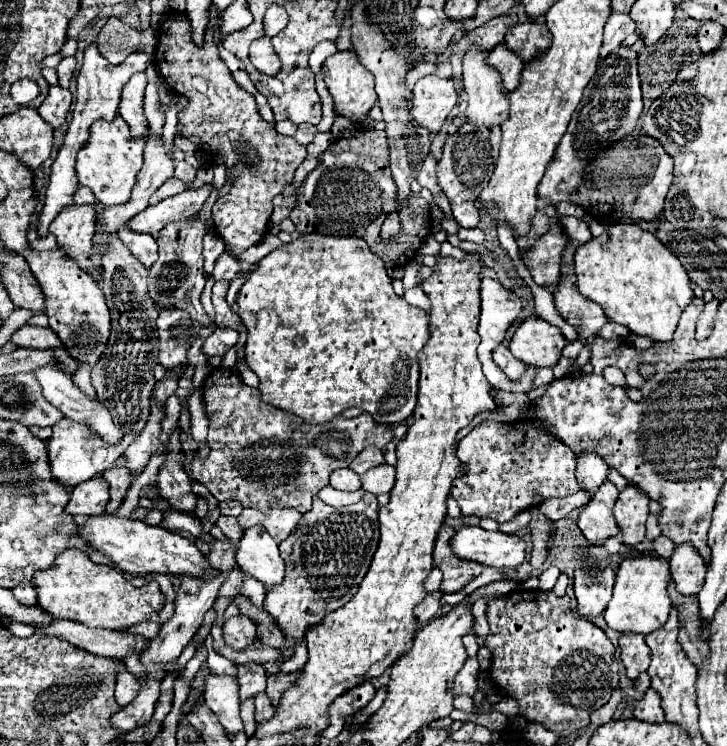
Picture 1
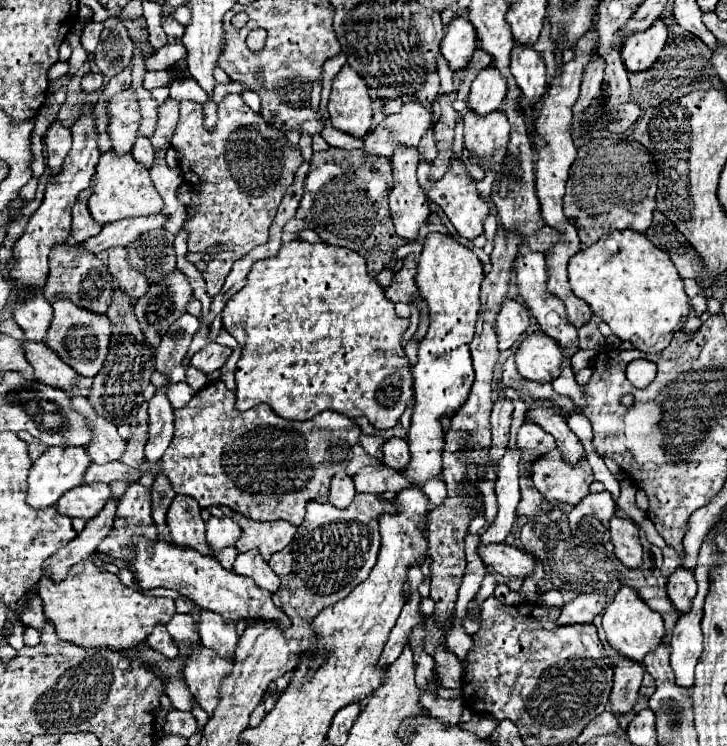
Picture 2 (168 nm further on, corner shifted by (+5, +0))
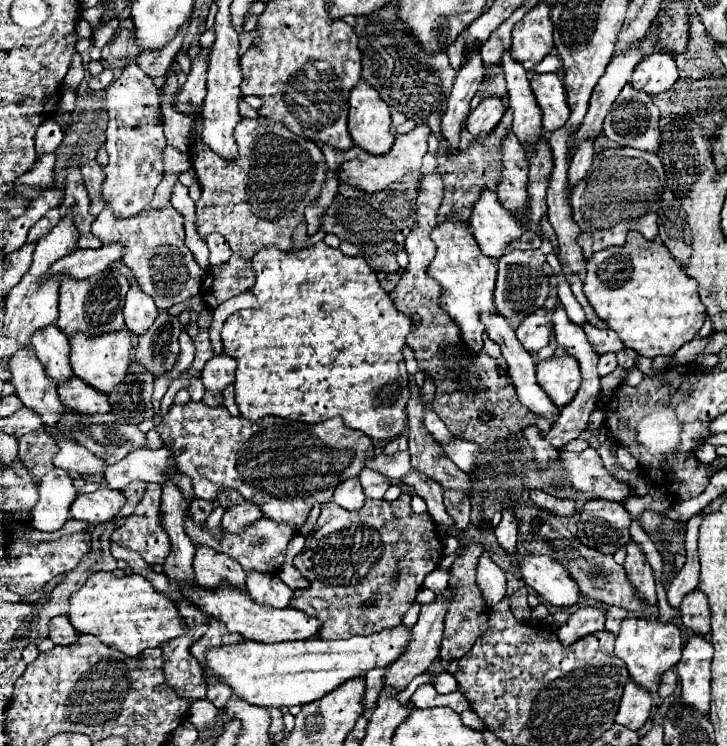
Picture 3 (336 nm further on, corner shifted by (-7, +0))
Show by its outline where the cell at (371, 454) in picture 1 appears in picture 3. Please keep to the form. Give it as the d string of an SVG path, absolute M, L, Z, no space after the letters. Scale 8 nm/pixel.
M398 452L398 454L392 454L392 456L376 456L372 460L366 462L368 468L388 476L388 478L396 478L400 480L402 476L406 476L410 472L410 454L408 452Z

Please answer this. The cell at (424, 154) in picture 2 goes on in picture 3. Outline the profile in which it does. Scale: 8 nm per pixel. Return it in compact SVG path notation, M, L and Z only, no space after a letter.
M396 2L358 18L354 28L360 38L362 50L362 78L378 90L380 98L394 110L402 112L416 124L428 124L434 136L440 136L440 120L444 116L444 104L448 92L452 92L452 80L456 70L450 66L446 54L426 54L420 44L404 32L400 20L396 20Z

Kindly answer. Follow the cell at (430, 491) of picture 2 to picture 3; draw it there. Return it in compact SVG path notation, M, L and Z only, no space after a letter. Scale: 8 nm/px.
M364 468L360 474L360 482L364 488L364 494L368 498L384 498L384 492L390 486L390 480L386 476L380 476L380 472L372 472L370 468Z

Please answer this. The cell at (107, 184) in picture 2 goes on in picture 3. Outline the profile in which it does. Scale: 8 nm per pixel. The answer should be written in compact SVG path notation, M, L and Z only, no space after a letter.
M172 206L164 210L146 210L128 220L116 220L112 210L104 208L92 224L92 234L100 238L102 244L118 242L124 246L124 256L120 260L132 270L138 286L154 298L158 310L168 310L200 292L206 272L184 246L182 216Z

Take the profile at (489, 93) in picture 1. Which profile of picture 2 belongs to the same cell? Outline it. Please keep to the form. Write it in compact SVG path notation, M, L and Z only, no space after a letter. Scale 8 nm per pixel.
M466 110L464 114L464 144L470 152L484 158L486 168L490 164L502 164L502 156L506 152L510 134L508 118L502 110L490 112L488 116L480 116L478 112Z

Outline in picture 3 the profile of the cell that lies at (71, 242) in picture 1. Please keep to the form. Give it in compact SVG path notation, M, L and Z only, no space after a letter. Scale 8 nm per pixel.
M106 268L104 272L88 278L88 280L72 280L64 278L60 284L60 318L58 318L58 328L70 338L74 334L86 334L86 336L100 336L108 332L116 332L124 328L124 296L128 292L128 282L126 278L114 270Z

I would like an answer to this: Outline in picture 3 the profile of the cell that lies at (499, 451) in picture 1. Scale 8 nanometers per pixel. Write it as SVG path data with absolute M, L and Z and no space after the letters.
M588 448L580 454L564 452L560 454L564 462L566 476L574 490L584 492L592 498L604 498L614 502L624 502L632 496L632 490L626 482L618 482L602 464L602 458L594 448Z

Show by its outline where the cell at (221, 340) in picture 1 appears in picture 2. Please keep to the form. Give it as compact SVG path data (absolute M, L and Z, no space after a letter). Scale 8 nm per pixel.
M210 342L206 344L202 350L198 350L194 356L192 356L192 366L196 366L198 370L210 374L214 370L218 370L220 366L224 366L224 362L228 360L230 356L230 348L228 346L220 346L216 342Z

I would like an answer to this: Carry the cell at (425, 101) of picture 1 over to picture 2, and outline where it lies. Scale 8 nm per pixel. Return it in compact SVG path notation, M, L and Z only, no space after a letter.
M410 98L402 104L398 114L386 116L376 130L366 136L364 152L374 156L392 156L396 144L418 146L420 138L434 126L432 110L424 108L416 98Z

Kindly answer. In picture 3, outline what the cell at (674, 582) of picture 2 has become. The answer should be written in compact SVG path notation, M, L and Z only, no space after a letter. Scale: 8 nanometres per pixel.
M694 590L688 596L684 596L682 606L680 606L680 616L684 626L692 634L706 636L710 632L710 608L708 608L708 598Z

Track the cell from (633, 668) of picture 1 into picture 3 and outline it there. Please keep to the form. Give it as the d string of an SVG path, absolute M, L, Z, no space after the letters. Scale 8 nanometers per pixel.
M628 682L624 688L624 696L620 700L616 724L630 730L640 730L650 718L650 706L652 706L652 696L642 688L638 688L636 684Z

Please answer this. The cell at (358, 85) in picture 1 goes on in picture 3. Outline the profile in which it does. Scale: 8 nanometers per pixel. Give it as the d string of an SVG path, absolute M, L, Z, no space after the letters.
M360 80L350 92L348 132L358 148L374 156L386 154L394 144L390 132L390 106L380 100L378 92Z

